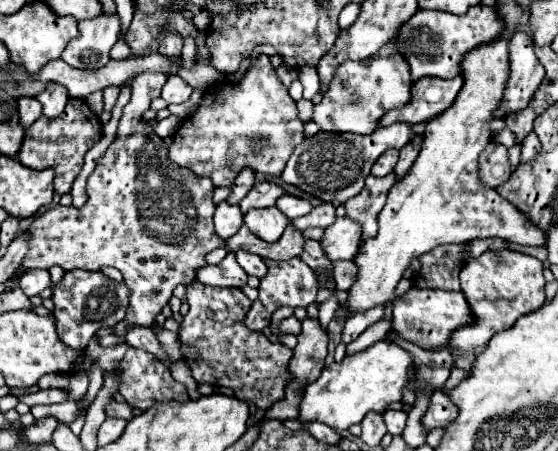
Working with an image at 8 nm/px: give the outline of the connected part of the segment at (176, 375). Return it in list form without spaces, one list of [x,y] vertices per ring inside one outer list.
[[[184,359],[175,362],[170,369],[172,377],[177,381],[182,383],[187,391],[190,399],[196,400],[202,397],[202,395],[198,392],[197,387],[198,383],[192,377],[190,368]]]

